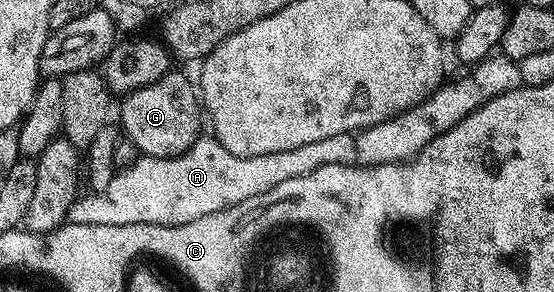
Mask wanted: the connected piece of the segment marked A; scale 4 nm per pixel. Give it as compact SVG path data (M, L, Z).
M352 133L331 135L328 139L319 139L317 143L308 143L304 147L295 147L292 151L272 151L272 155L251 157L232 155L232 151L225 149L213 136L202 135L187 153L175 157L139 156L136 163L115 172L112 183L108 183L104 191L91 192L90 197L79 195L72 207L68 207L66 221L72 225L183 225L192 223L192 219L204 219L204 215L224 211L236 203L244 203L244 199L256 199L256 195L272 191L272 187L285 183L287 179L296 179L299 175L312 175L312 171L320 171L320 167L356 164L356 139Z

